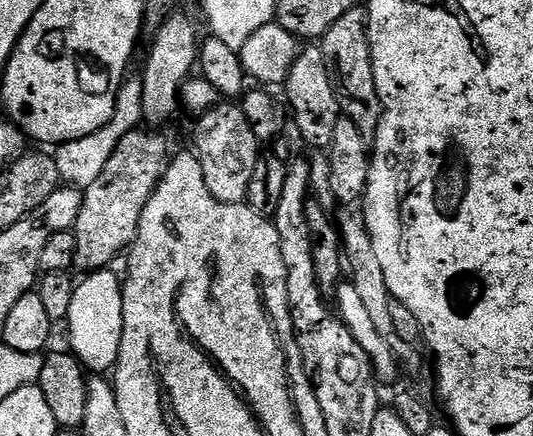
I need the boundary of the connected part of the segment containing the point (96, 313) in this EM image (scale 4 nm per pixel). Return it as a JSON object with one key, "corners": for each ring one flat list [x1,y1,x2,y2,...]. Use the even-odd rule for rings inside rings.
{"corners":[[108,269,91,271,77,280,72,293,72,309,65,322,70,326,70,347,75,359,90,373,106,373,118,362,124,329,123,280]]}

